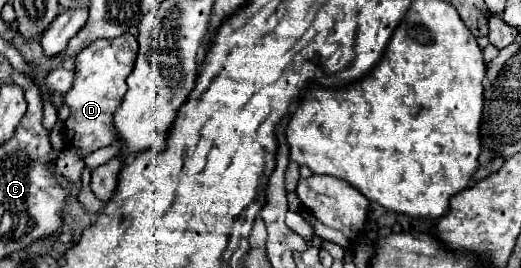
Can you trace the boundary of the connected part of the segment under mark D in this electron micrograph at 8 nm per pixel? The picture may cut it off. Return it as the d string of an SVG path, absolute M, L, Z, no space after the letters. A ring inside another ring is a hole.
M122 34L120 38L112 40L96 40L76 54L74 84L64 94L64 104L70 108L70 116L64 122L64 138L66 148L78 150L80 158L116 142L112 116L116 108L122 104L122 98L128 90L126 78L134 68L136 54L138 54L138 42L132 34Z

